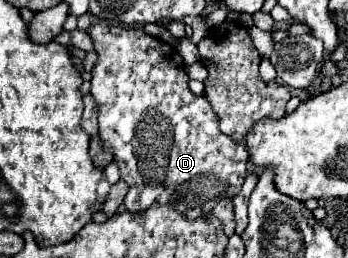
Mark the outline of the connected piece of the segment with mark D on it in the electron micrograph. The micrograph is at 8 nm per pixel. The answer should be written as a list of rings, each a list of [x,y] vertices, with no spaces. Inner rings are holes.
[[[96,23],[90,25],[88,35],[98,53],[90,93],[100,113],[100,139],[104,151],[112,151],[120,177],[128,185],[126,209],[142,213],[152,205],[172,205],[188,221],[194,221],[206,217],[220,199],[234,197],[246,179],[248,149],[218,129],[218,115],[204,97],[192,95],[180,53],[172,45],[146,35],[140,27]]]

